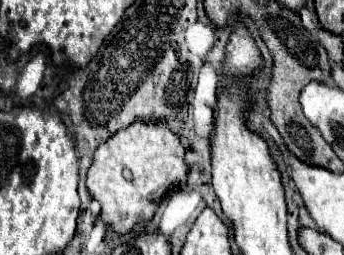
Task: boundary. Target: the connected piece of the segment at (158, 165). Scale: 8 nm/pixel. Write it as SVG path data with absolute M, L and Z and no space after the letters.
M134 122L98 146L86 186L90 196L102 204L100 220L106 230L122 236L132 232L138 224L150 222L162 198L186 186L188 168L184 154L186 148L180 144L180 138L164 124Z

